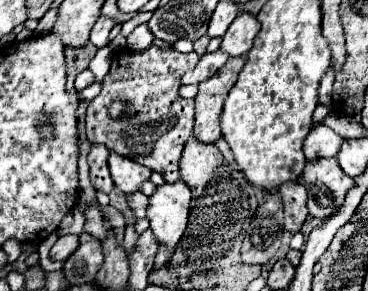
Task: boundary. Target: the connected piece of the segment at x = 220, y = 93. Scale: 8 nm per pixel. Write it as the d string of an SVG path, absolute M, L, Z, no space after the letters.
M246 57L228 59L216 75L202 81L198 85L196 101L196 123L194 123L194 137L202 143L216 143L220 133L220 113L228 91L234 87L238 73L242 71Z

